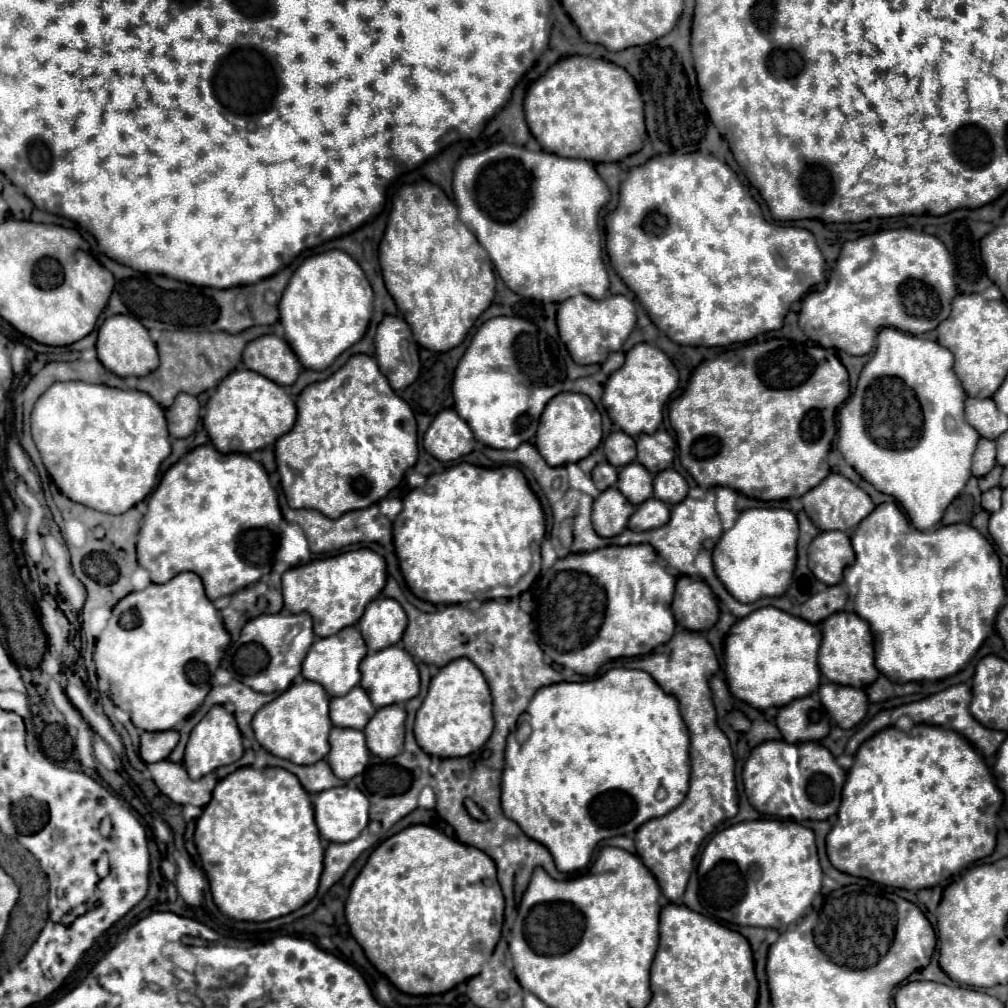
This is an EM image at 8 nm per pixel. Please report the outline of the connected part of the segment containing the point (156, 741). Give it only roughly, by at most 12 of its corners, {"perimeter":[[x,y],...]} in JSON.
{"perimeter":[[175,730],[141,732],[139,756],[165,760],[179,742]]}

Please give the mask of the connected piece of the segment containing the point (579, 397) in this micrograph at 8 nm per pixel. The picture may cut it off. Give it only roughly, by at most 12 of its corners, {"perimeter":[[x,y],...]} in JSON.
{"perimeter":[[561,392],[541,414],[535,448],[549,466],[579,462],[601,442],[585,394]]}

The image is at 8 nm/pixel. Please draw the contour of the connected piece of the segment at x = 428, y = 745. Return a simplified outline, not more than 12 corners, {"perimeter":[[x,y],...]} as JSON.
{"perimeter":[[471,660],[431,678],[413,730],[423,752],[469,756],[493,732]]}

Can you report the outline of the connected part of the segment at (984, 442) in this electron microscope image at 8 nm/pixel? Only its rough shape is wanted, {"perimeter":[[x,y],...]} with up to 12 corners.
{"perimeter":[[981,438],[971,472],[981,478],[995,466],[995,442]]}

